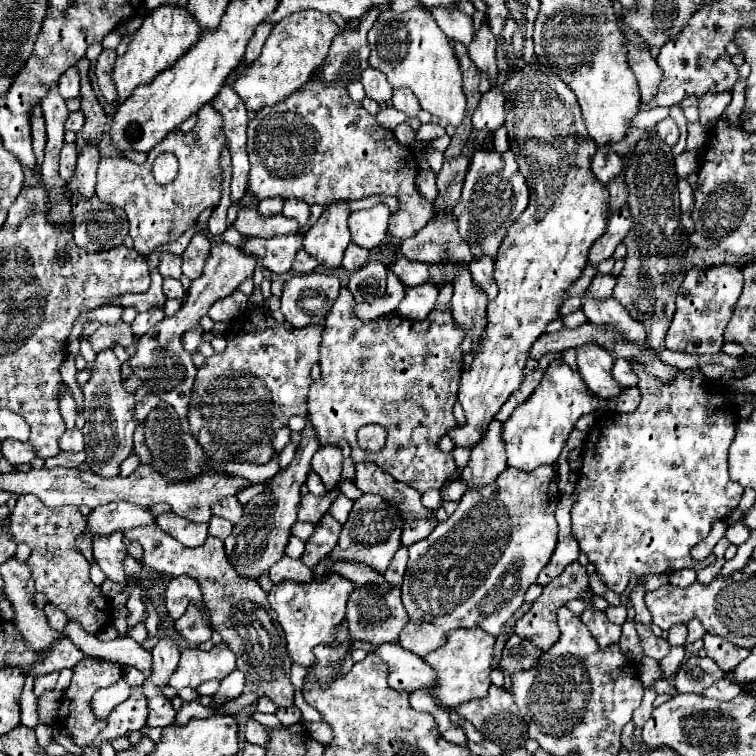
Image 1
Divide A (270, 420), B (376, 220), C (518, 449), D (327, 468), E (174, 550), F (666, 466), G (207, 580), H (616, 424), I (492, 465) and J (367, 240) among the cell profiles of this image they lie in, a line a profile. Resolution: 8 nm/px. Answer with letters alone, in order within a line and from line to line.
A
B J
C
D
E G
F H
I

